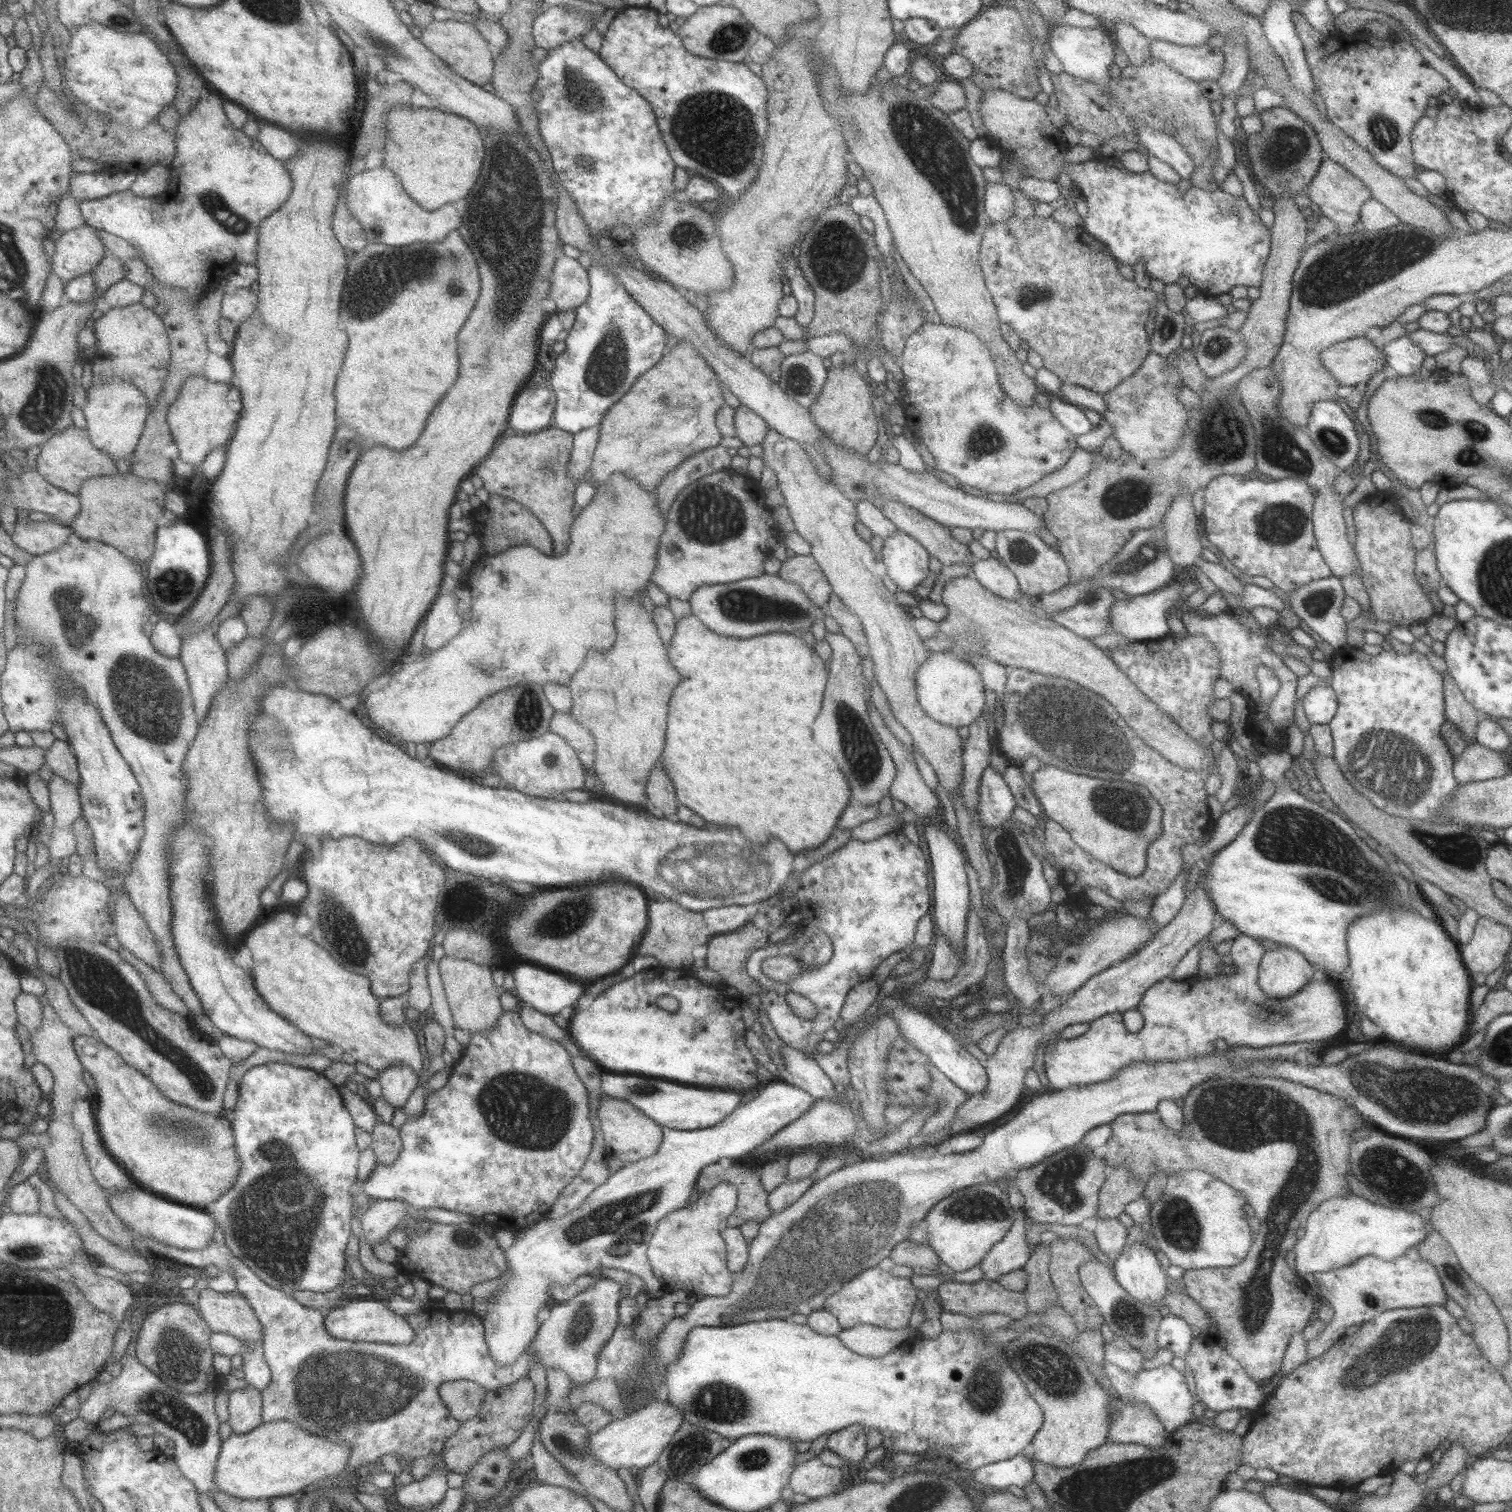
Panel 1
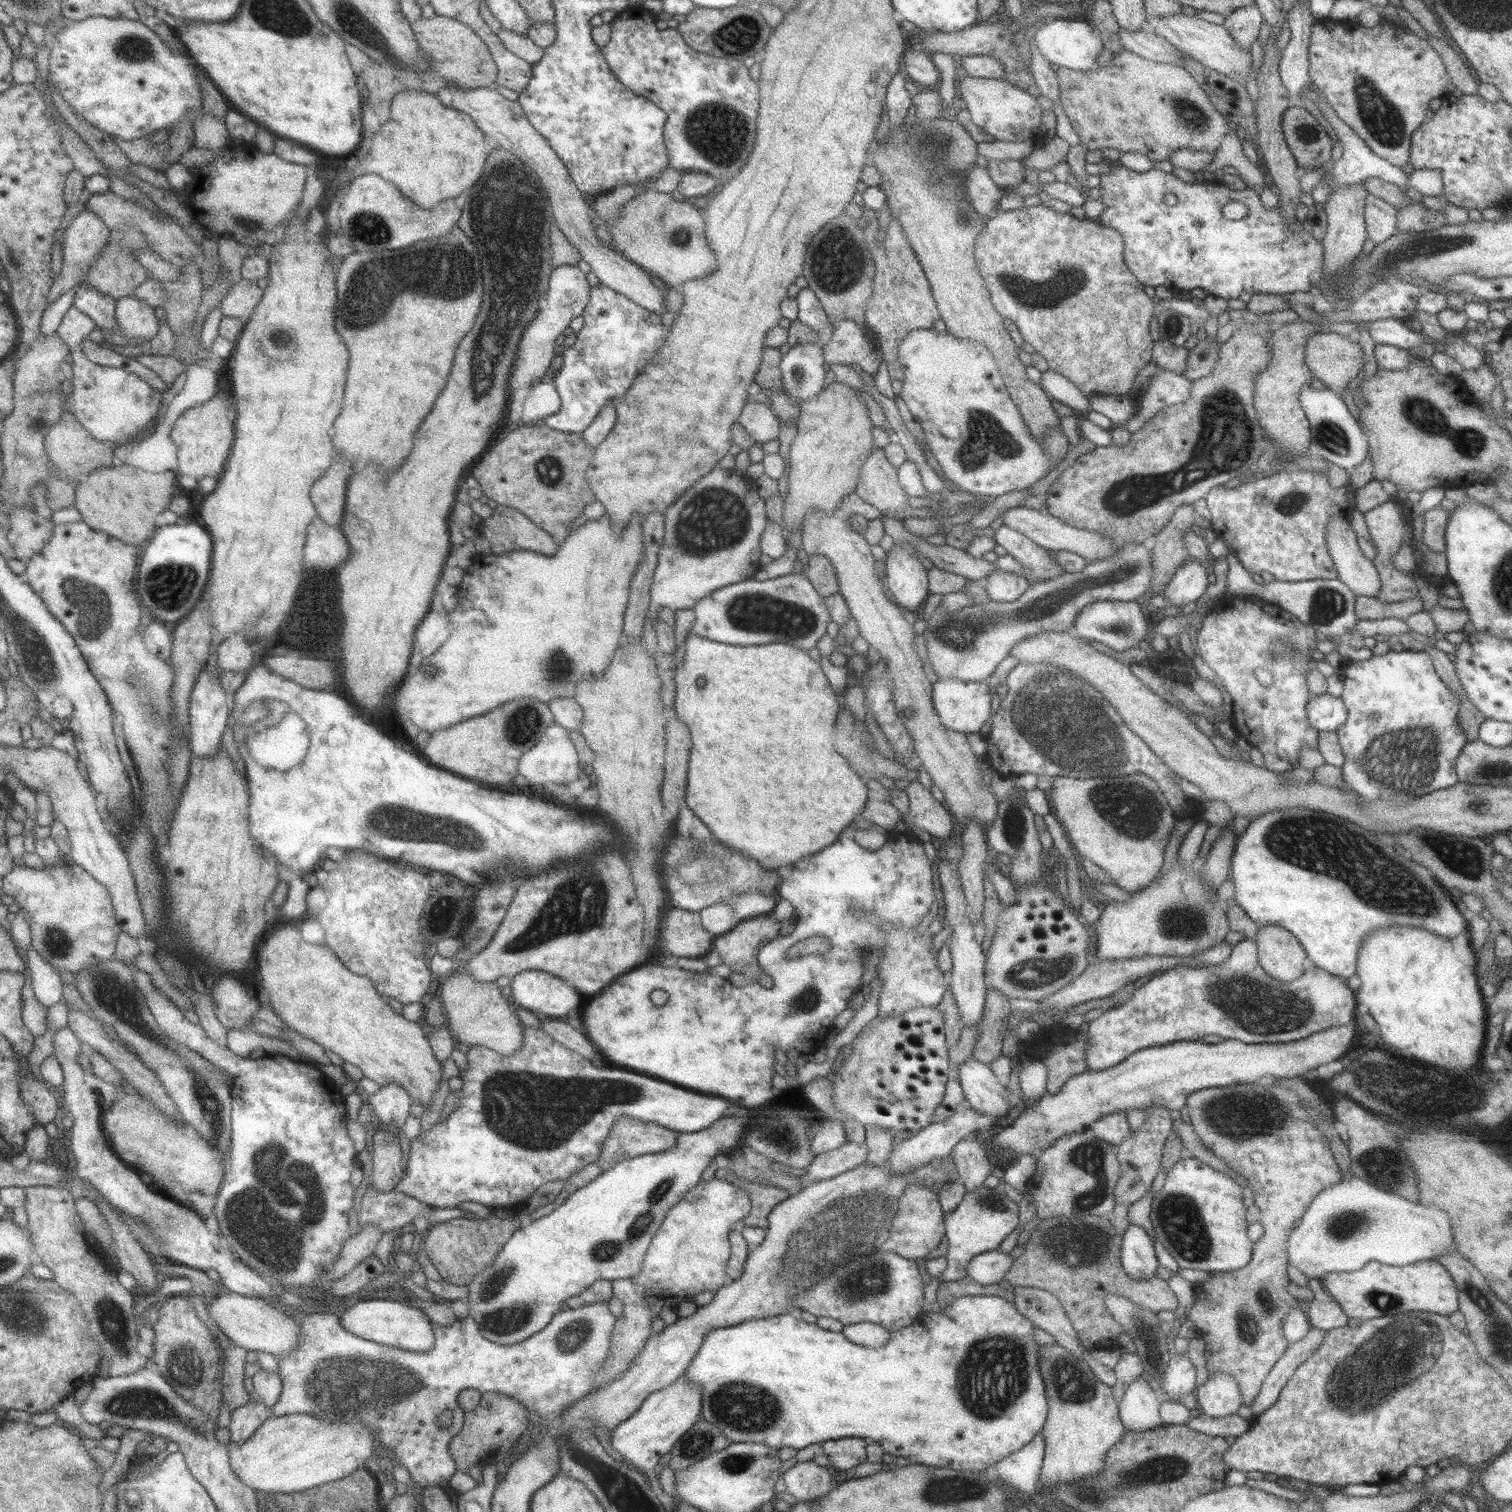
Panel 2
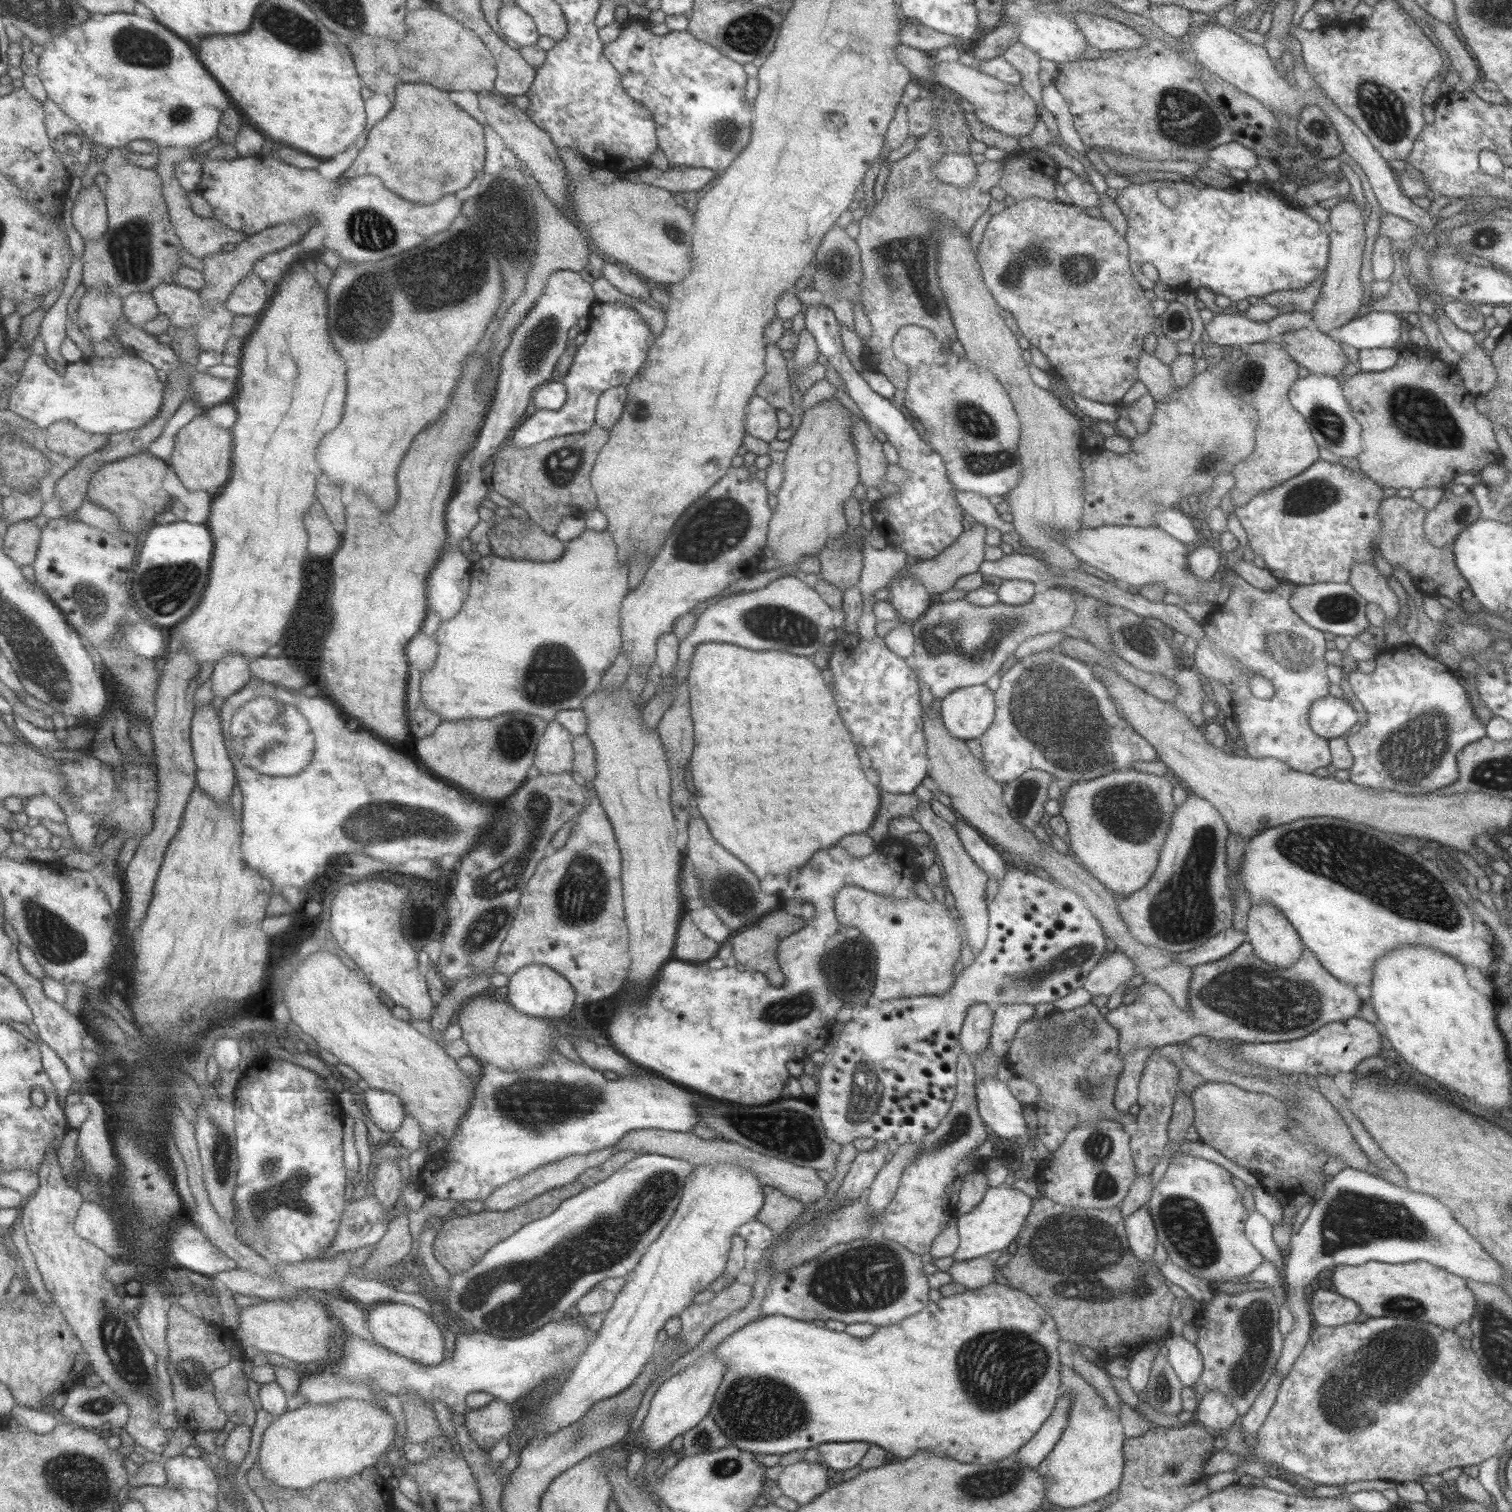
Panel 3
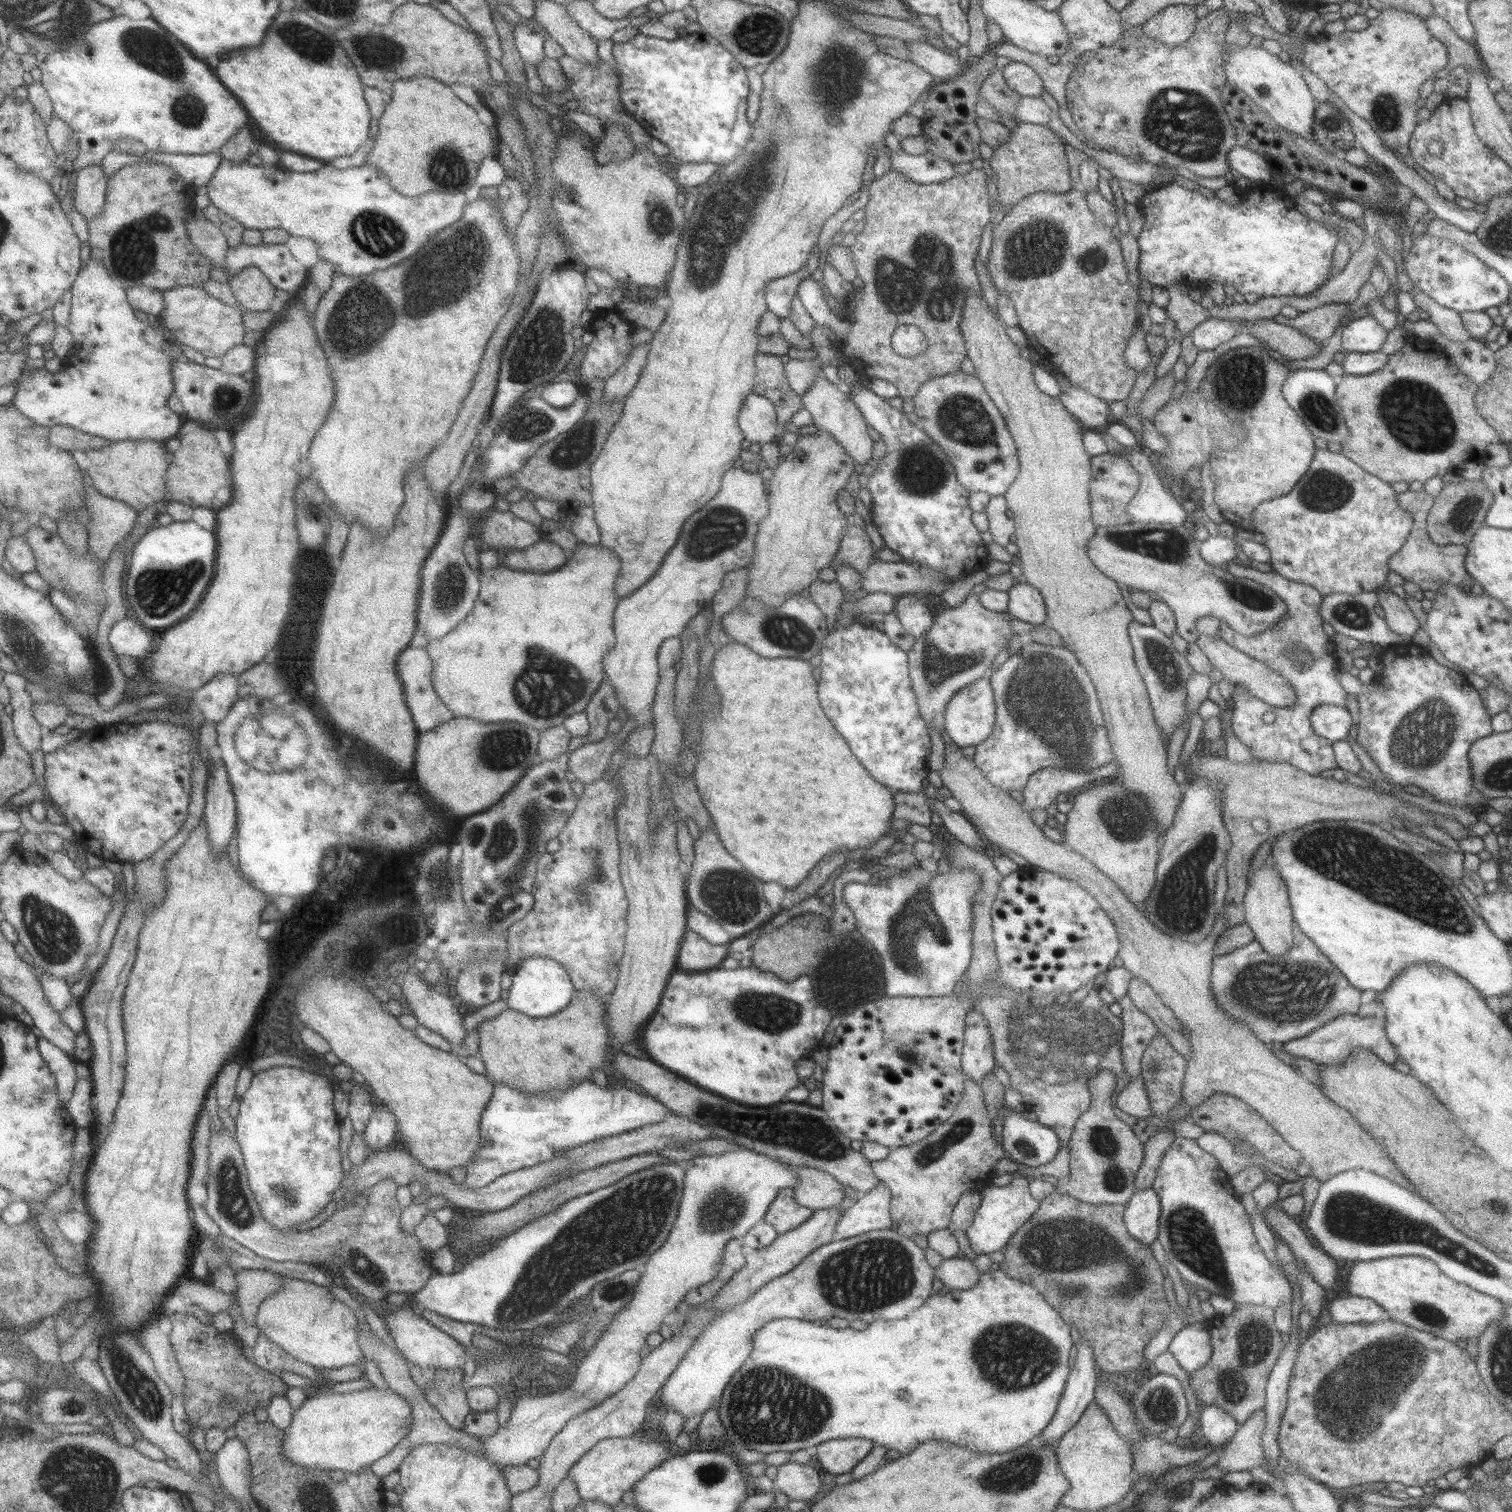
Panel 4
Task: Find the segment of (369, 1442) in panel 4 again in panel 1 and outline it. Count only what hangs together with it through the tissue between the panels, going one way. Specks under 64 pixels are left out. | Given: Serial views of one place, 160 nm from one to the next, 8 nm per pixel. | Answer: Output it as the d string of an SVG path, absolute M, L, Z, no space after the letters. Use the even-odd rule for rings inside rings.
M288 1420L269 1422L254 1431L233 1433L224 1441L215 1472L215 1485L227 1495L240 1499L273 1499L301 1492L321 1478L348 1473L349 1443L331 1443Z

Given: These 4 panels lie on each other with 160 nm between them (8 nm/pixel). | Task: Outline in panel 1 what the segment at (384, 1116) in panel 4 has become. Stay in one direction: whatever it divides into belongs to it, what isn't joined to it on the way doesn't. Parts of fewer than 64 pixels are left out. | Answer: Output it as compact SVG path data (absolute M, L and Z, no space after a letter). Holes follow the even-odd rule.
M391 1063L389 1067L377 1073L376 1080L382 1088L380 1096L392 1108L403 1108L409 1094L418 1086L418 1076L409 1065L403 1063Z

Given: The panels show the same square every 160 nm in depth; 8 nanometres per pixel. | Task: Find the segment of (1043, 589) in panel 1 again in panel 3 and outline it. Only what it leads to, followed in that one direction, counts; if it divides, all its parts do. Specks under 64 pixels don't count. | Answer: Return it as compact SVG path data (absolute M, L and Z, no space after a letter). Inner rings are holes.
M955 490L955 501L967 515L985 528L991 528L1003 534L1011 534L1014 528L1011 522L1004 522L995 512L995 508L987 501L987 497L975 492Z

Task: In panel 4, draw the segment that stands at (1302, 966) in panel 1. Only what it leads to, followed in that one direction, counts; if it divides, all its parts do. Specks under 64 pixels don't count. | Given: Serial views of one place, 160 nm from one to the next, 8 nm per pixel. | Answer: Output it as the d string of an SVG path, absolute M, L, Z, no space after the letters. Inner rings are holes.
M1270 863L1261 865L1251 874L1244 894L1244 923L1251 929L1254 940L1271 956L1281 956L1294 939L1295 922L1289 906L1287 887Z

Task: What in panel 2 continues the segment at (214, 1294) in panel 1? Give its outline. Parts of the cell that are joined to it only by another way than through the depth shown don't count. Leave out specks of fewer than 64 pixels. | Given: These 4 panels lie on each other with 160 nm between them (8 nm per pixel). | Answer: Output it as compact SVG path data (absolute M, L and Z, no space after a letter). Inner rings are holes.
M226 1289L215 1295L207 1305L207 1310L220 1329L243 1348L257 1352L263 1351L279 1357L283 1353L290 1353L298 1345L300 1324L264 1299Z

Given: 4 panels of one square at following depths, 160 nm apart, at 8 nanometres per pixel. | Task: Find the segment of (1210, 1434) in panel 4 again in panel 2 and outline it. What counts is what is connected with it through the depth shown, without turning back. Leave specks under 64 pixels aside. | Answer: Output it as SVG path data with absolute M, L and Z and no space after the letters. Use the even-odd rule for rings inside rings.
M1221 1371L1210 1374L1193 1393L1200 1414L1213 1418L1235 1414L1244 1404L1237 1381Z

